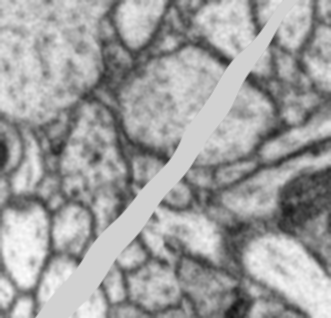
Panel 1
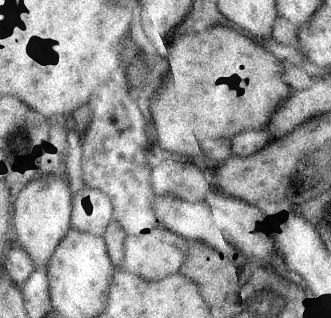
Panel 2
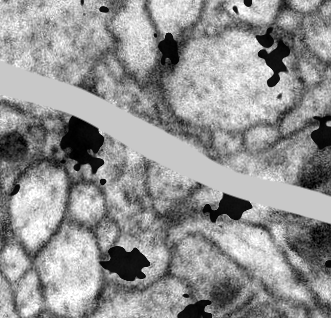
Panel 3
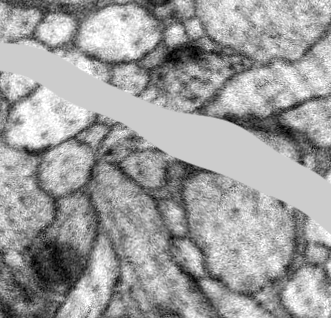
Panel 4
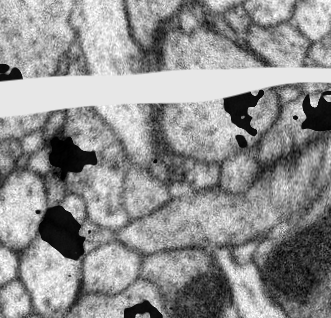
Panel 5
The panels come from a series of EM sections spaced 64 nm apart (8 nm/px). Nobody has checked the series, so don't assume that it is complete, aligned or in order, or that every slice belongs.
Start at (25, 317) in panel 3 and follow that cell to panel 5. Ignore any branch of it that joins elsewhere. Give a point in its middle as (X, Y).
(16, 304)

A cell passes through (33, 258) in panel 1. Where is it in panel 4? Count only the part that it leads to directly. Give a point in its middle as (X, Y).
(121, 32)

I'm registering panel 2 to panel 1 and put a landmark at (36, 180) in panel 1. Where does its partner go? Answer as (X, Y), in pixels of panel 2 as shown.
(57, 169)

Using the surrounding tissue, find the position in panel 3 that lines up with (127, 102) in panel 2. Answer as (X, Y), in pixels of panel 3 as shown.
(130, 79)

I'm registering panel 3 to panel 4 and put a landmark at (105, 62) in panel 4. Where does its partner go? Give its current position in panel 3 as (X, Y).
(64, 217)

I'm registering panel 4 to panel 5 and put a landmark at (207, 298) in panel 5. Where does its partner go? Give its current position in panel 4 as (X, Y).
(64, 269)

